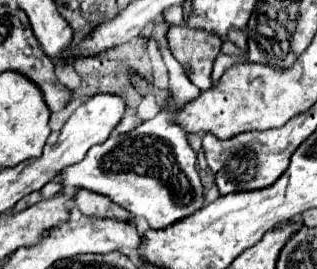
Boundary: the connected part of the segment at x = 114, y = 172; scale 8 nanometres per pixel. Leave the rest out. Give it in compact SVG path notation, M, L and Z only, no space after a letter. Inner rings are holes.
M166 22L154 24L152 38L158 44L164 64L168 66L170 72L170 92L172 92L170 104L162 108L162 112L158 112L156 118L146 120L132 132L114 134L104 144L92 146L80 164L72 164L72 168L64 168L64 172L59 174L63 186L67 186L68 189L86 188L108 196L118 204L124 204L124 208L137 218L135 223L138 232L142 235L149 229L166 228L176 220L200 210L204 204L202 182L196 172L196 152L190 148L184 128L176 124L180 108L192 102L200 94L200 88L194 86L184 76L180 62L172 56L168 48L166 34L168 34ZM138 172L158 172L158 178L144 176Z

